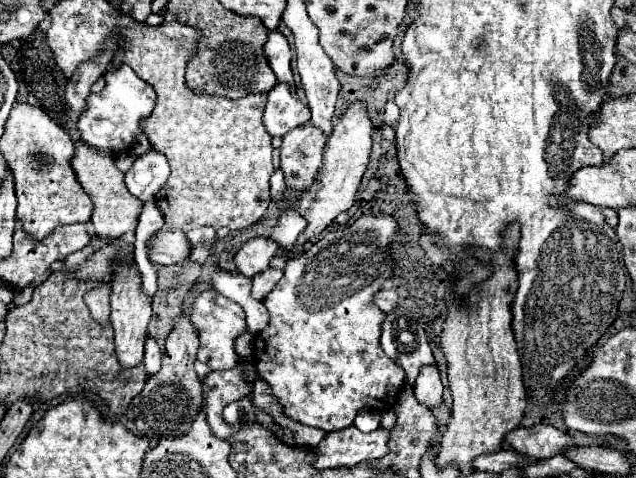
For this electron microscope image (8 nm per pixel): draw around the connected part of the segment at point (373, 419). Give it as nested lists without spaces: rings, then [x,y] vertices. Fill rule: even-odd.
[[[363,410],[359,412],[359,416],[355,418],[355,426],[363,432],[371,432],[371,430],[377,430],[381,424],[381,414],[375,412],[375,410]]]

